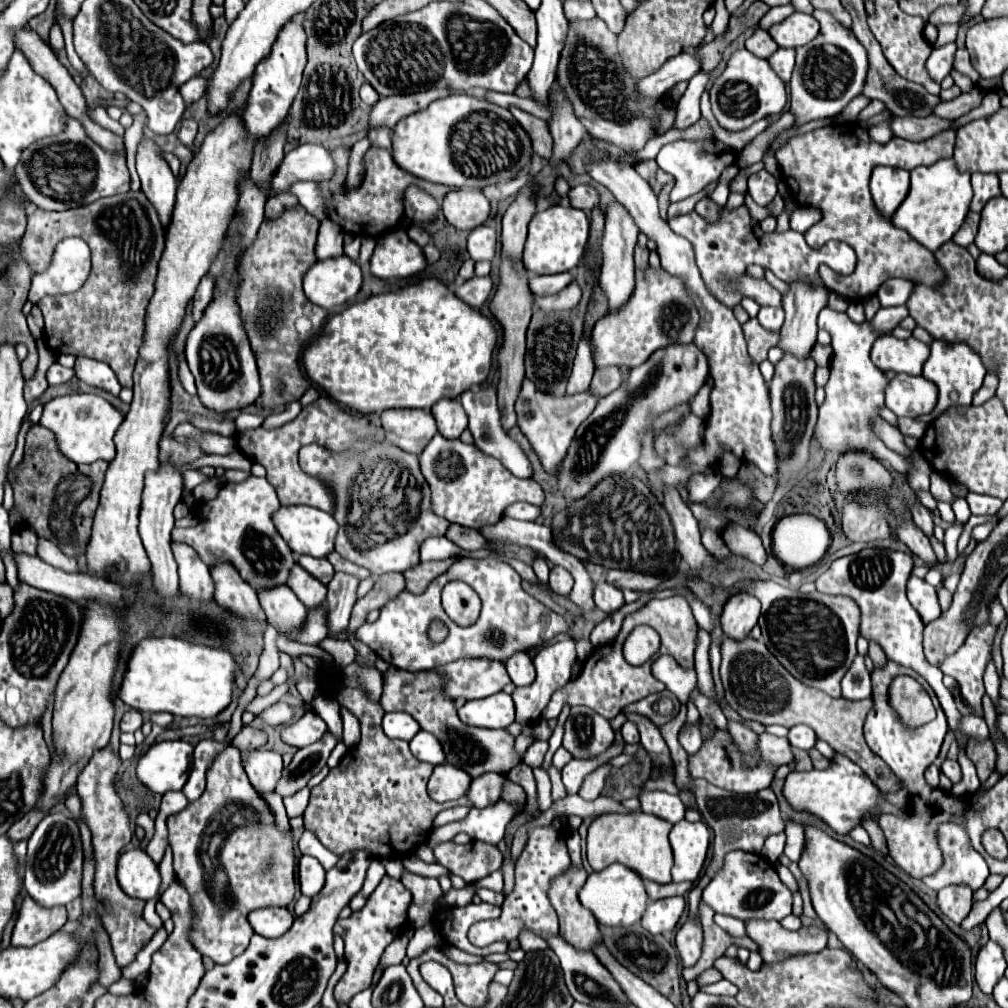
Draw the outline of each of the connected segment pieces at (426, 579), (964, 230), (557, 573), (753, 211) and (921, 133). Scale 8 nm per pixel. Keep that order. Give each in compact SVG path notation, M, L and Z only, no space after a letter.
M456 554L456 556L450 556L446 560L436 560L436 562L420 562L418 566L414 568L408 568L404 572L404 580L406 580L406 586L404 590L412 592L412 594L422 594L428 584L434 580L434 576L440 576L444 574L456 560L460 560L462 556Z
M968 212L964 224L960 226L960 230L954 234L954 242L960 244L960 246L968 246L974 242L974 236L976 236L976 230L978 230L978 220L980 220L980 214L978 212Z
M554 566L554 568L550 570L548 586L552 588L552 592L562 594L562 596L568 596L570 590L572 590L572 584L574 584L574 578L572 578L570 572L566 572L562 566Z
M748 193L745 194L744 199L745 199L744 204L750 210L750 215L752 216L752 218L757 220L758 222L764 220L766 216L771 215L771 212L767 207L761 207L757 205Z
M928 116L928 118L894 118L892 120L892 132L894 136L912 140L912 142L922 142L926 138L932 138L944 130L950 130L954 120L944 120L940 116Z

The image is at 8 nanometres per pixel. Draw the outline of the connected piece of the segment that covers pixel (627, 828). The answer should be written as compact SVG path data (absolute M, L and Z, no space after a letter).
M632 812L632 814L602 814L592 820L586 838L586 856L592 870L604 870L606 866L618 862L638 872L642 878L668 884L670 868L672 868L672 848L668 842L668 834L672 824L660 820L652 814Z

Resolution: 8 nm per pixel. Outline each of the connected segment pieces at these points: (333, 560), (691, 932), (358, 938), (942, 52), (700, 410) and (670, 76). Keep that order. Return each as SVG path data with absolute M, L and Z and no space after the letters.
M330 552L326 558L328 558L328 562L330 562L338 572L350 572L350 574L356 574L360 580L362 580L362 578L366 578L366 576L370 576L370 572L368 572L368 570L364 570L364 568L360 568L360 566L352 564L350 560L342 558L338 552Z
M686 920L686 924L676 934L676 948L680 952L684 966L694 966L702 952L702 926Z
M384 876L362 910L352 912L346 920L336 922L334 934L342 936L342 940L344 940L346 964L348 964L348 970L336 984L336 992L334 992L336 1000L346 1004L350 1000L350 996L354 996L370 986L374 970L380 962L380 956L386 950L386 946L398 936L398 924L404 922L404 914L406 914L408 906L410 906L410 892L404 888L404 884L400 880Z
M950 42L932 50L926 62L926 68L936 82L942 82L942 78L950 74L950 68L954 64L954 52L956 52L956 42Z
M708 378L708 382L700 388L700 392L690 400L690 408L692 408L692 412L694 412L698 418L702 418L702 420L706 420L708 414L710 414L710 406L708 406L710 392L712 392L712 380Z
M682 52L670 58L658 72L640 78L636 82L638 94L644 98L662 98L674 84L682 80L690 80L700 68L700 62L692 52Z

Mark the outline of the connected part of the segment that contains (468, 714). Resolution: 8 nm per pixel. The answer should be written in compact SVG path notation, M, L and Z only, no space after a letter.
M506 692L492 694L490 698L468 700L458 716L462 722L480 728L508 728L514 722L514 702Z

